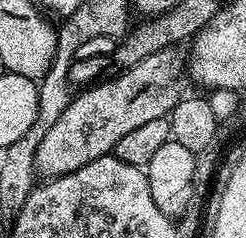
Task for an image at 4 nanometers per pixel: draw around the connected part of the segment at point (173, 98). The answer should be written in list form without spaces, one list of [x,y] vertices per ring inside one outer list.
[[[177,46],[158,50],[112,78],[78,91],[55,126],[44,135],[35,154],[36,171],[42,177],[52,178],[79,170],[101,156],[110,155],[116,143],[131,130],[168,117],[186,91],[187,56],[180,50]]]

